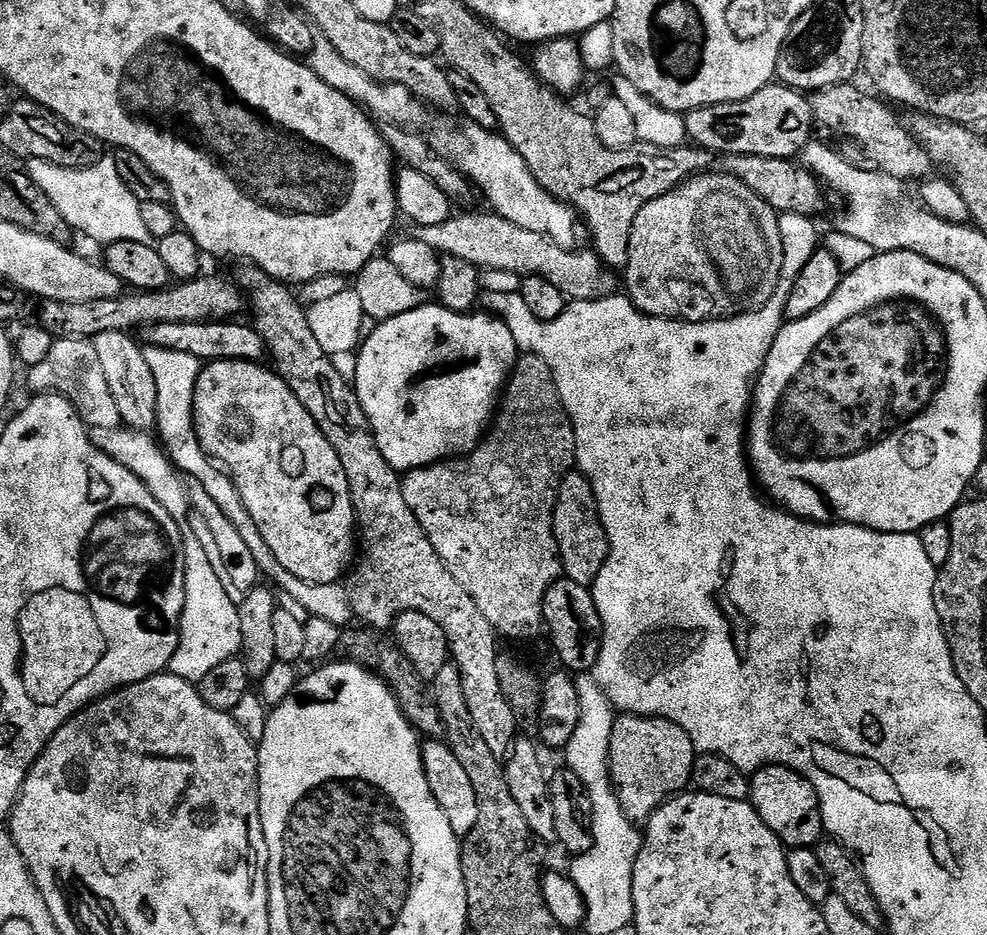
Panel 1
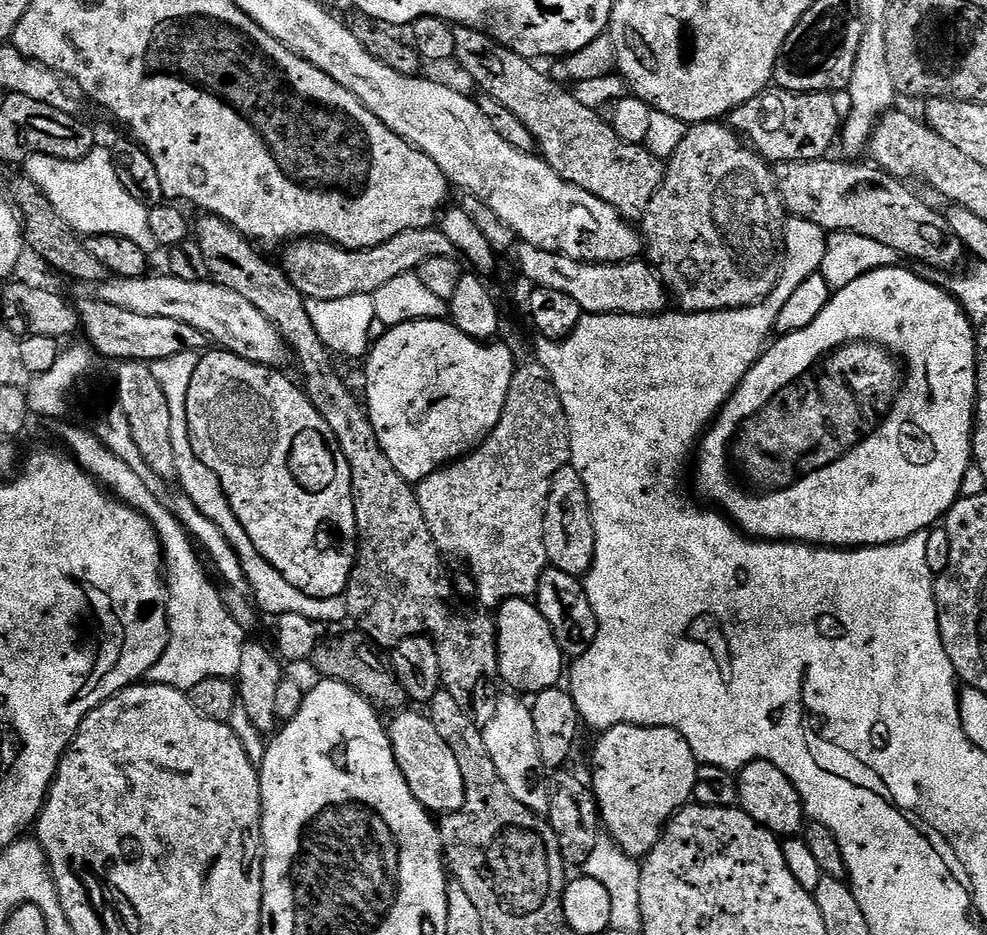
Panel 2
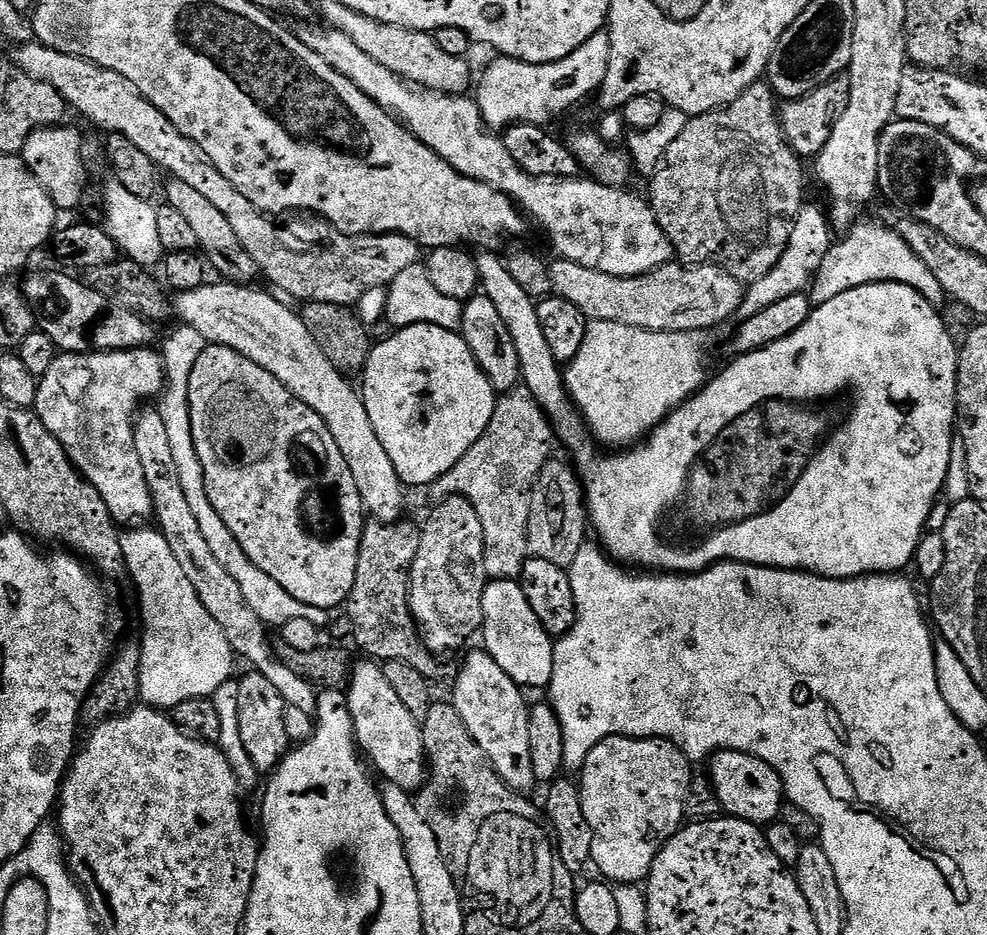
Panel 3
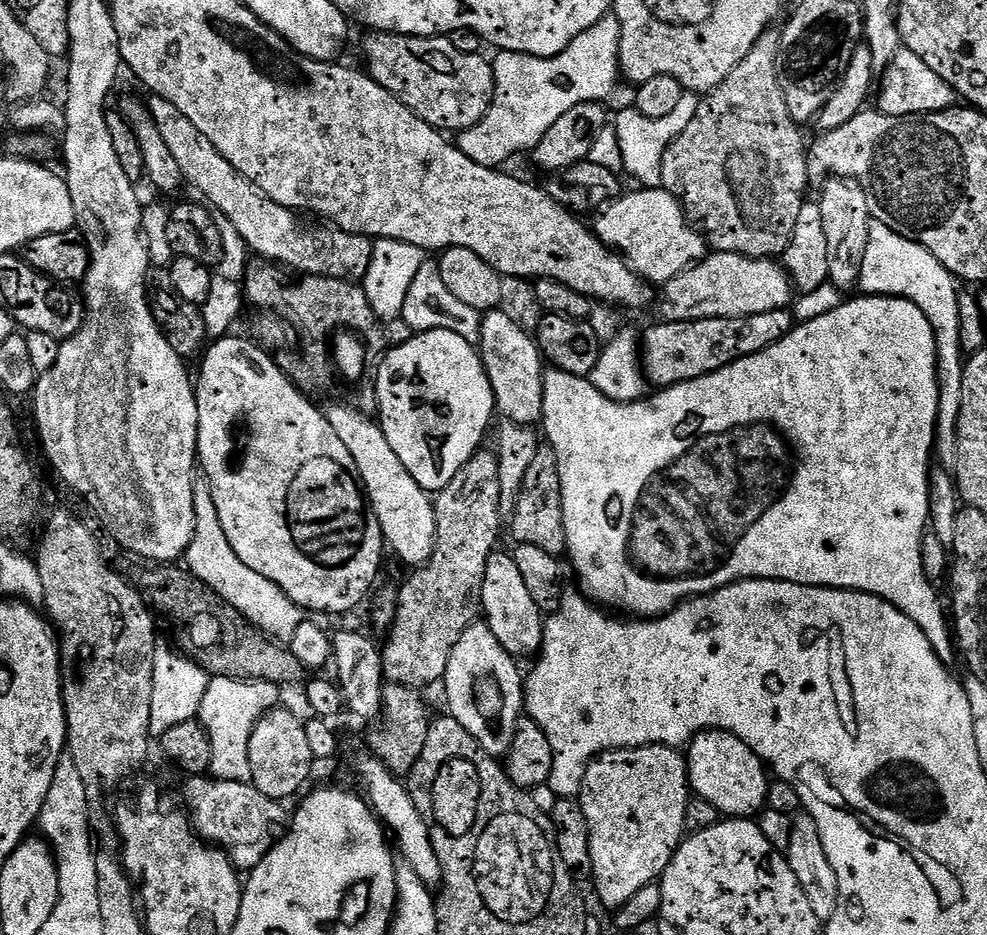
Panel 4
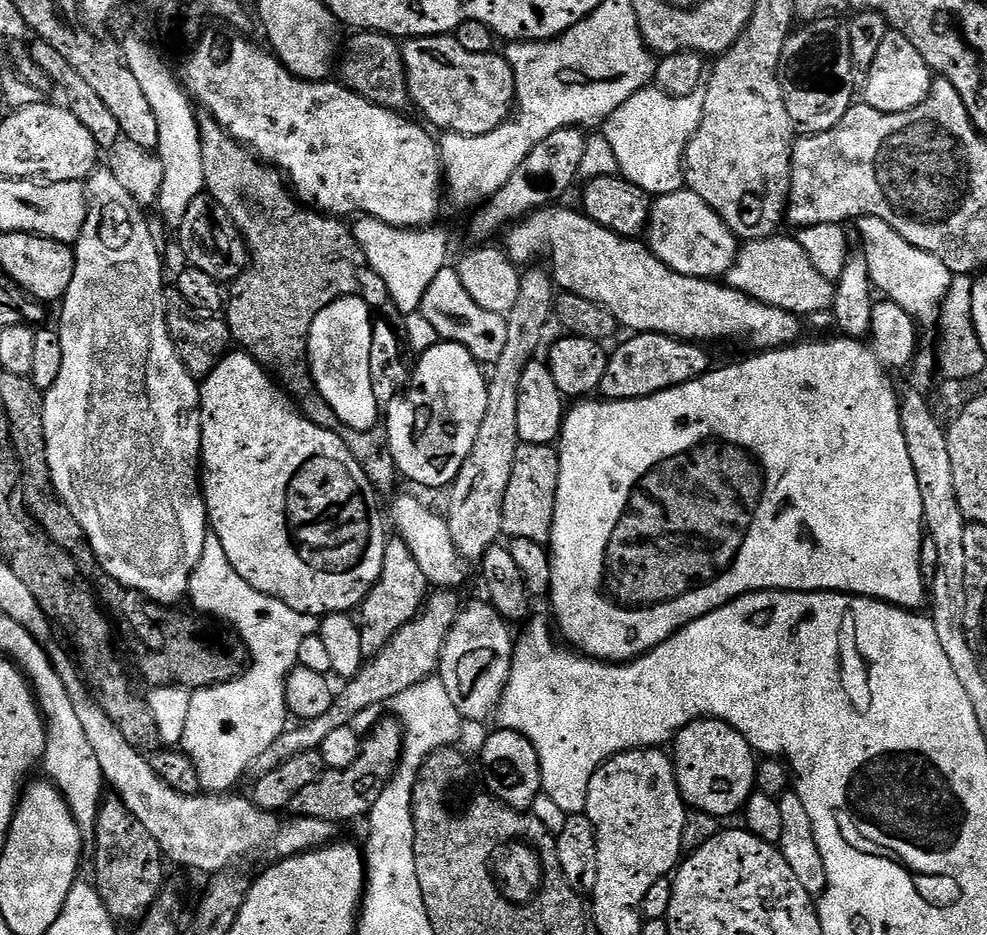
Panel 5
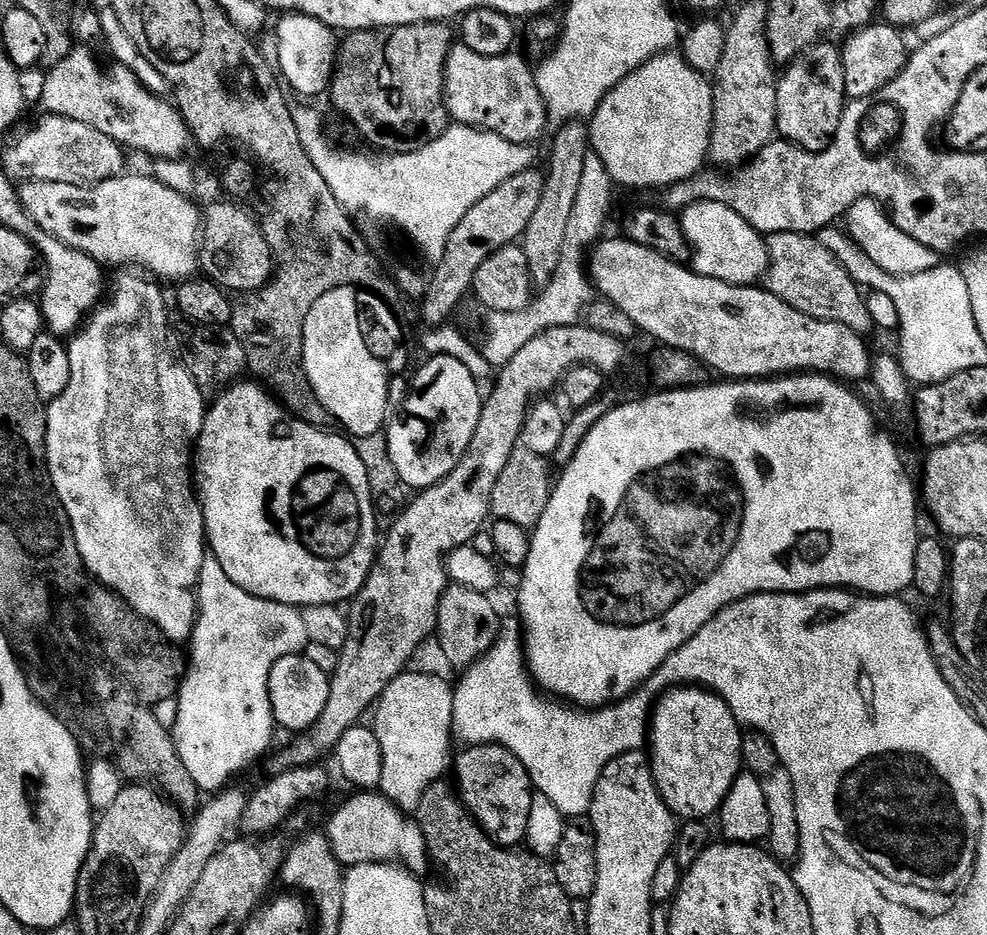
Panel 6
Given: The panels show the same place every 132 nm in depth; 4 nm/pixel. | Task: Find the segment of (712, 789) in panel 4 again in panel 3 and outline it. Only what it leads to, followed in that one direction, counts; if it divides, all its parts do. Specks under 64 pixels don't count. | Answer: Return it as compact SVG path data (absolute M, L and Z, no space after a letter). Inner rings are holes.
M717 752L711 757L711 764L712 789L718 794L724 812L729 817L761 826L781 819L781 805L786 800L784 784L770 765L745 752Z

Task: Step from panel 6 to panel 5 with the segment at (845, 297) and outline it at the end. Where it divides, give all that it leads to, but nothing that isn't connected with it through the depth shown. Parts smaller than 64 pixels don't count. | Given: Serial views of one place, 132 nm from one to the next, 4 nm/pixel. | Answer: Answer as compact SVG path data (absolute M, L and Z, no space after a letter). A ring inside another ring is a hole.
M784 235L747 241L726 273L727 286L763 304L795 312L801 318L807 318L811 312L827 313L832 306L833 281L819 273L797 239Z

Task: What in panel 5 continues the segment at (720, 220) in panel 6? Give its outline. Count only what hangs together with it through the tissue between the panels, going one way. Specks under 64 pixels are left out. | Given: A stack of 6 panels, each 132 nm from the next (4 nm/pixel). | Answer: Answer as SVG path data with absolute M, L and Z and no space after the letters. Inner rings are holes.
M687 190L655 197L646 223L647 247L670 270L687 276L720 278L736 262L737 237L721 223L714 209Z

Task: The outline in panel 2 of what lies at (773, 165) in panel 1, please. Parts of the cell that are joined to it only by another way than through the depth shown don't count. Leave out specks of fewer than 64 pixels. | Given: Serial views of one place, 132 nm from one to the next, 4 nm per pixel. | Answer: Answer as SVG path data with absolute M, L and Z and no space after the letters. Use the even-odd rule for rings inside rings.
M825 158L823 160L811 160L810 162L790 162L789 164L777 164L776 185L780 191L780 197L785 209L792 216L814 222L822 226L825 232L853 232L862 234L866 238L874 238L874 242L882 242L882 246L890 246L902 258L908 256L917 260L920 264L930 264L939 270L952 270L957 267L960 259L965 259L966 253L962 242L958 242L958 234L950 230L950 222L943 211L935 212L920 196L915 196L907 187L905 181L898 180L888 172L881 172L875 166L867 163L848 162L843 164L840 160Z

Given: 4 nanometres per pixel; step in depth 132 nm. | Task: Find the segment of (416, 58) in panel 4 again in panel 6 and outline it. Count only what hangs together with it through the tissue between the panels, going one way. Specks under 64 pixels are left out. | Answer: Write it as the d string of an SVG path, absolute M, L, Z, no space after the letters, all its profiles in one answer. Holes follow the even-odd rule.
M462 42L453 43L448 51L448 61L444 66L444 104L448 107L448 115L457 125L475 128L481 132L493 132L498 138L506 138L511 144L535 145L536 139L549 127L548 111L544 105L542 94L538 90L538 82L533 65L527 64L517 54L507 56L483 56L474 54Z

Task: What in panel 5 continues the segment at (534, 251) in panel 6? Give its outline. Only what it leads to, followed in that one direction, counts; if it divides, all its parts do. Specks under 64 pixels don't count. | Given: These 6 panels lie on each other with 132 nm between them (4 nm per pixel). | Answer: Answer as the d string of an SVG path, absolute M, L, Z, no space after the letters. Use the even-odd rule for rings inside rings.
M527 267L521 273L519 298L506 316L506 346L503 347L502 354L492 366L492 376L490 372L487 408L484 411L482 422L479 424L478 434L474 446L471 447L471 453L464 459L463 466L460 467L459 473L448 492L450 498L448 500L448 512L446 511L446 523L457 552L465 559L472 556L475 558L482 557L484 551L493 545L501 535L501 506L504 501L506 486L509 485L510 474L513 472L514 454L519 444L517 438L517 390L526 364L535 357L533 354L542 342L544 328L548 320L550 322L554 308L554 281L547 269L536 267Z

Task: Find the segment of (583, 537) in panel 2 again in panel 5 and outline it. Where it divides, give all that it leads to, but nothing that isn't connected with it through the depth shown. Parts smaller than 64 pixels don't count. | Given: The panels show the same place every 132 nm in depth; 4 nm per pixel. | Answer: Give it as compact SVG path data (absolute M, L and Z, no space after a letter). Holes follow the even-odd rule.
M518 444L514 454L513 472L501 506L500 531L505 537L541 542L549 539L559 473L560 457L555 447L547 444Z

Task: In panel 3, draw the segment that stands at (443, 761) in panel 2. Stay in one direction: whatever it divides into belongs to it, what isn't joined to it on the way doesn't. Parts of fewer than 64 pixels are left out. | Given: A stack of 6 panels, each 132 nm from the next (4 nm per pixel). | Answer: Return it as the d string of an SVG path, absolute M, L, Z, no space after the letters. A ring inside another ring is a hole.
M368 658L361 661L353 667L346 685L348 714L352 718L356 743L374 768L376 763L375 771L380 771L387 783L407 790L419 789L426 780L426 745L421 721L412 715L402 698L394 694L394 686L386 682L383 667Z

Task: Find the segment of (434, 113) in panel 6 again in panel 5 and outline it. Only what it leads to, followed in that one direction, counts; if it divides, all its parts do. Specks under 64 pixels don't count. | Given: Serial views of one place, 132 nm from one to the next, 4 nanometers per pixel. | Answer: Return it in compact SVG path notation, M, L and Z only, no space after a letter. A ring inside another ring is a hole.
M360 30L353 36L356 37L345 48L343 45L344 61L338 64L339 79L344 87L383 108L404 110L409 107L408 83L404 81L404 63L400 60L401 45L383 32Z

